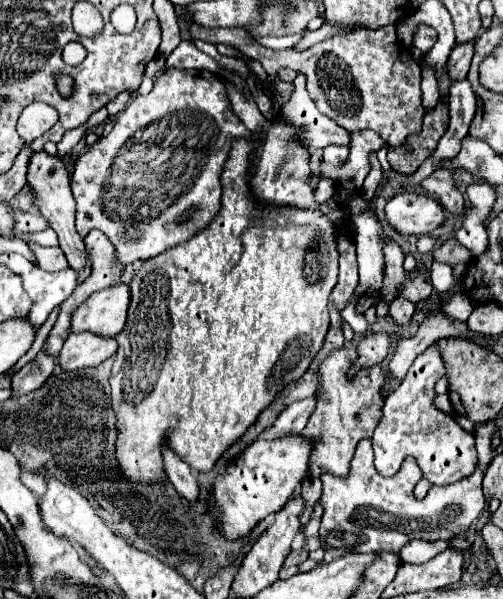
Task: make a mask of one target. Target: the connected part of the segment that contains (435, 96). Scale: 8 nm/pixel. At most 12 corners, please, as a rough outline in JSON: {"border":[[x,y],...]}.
{"border":[[423,66],[423,108],[431,110],[439,100],[433,68]]}

